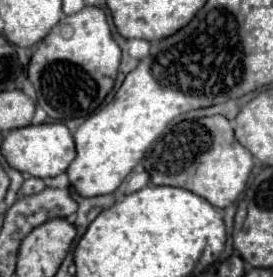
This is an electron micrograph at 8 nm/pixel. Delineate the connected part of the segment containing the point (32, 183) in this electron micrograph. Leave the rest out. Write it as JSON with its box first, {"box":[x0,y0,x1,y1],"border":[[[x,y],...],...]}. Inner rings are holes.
{"box":[22,177,46,195],"border":[[[28,177],[22,185],[22,195],[32,195],[32,193],[40,193],[46,187],[46,183],[38,177]]]}

